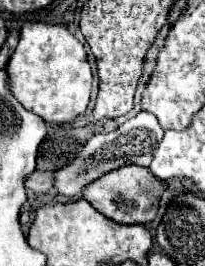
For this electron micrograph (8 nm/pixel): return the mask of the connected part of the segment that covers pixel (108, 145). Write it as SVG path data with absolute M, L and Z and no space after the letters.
M141 111L135 117L131 117L129 121L125 121L123 125L119 125L115 131L111 131L111 133L97 133L91 139L87 139L87 143L83 145L83 149L77 153L77 157L69 165L65 165L59 171L55 171L53 187L55 187L55 191L59 195L75 197L91 181L103 177L105 173L113 171L113 169L119 169L123 165L149 167L151 159L153 159L153 153L155 153L161 137L163 137L163 129L157 123L157 117Z

